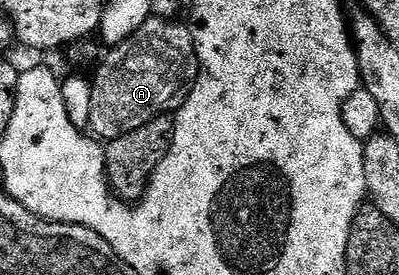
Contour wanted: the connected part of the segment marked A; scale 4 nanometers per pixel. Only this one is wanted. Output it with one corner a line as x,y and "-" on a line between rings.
150,17
130,39
124,39
122,43
106,50
109,52
106,53
105,60
103,55
100,62
96,64
97,76
92,76
91,79
91,115
88,130
98,140
108,141
123,137
139,129
139,125
147,125
147,121
155,117
176,113
188,101
199,68
192,30
186,24
184,27
177,22
176,18

